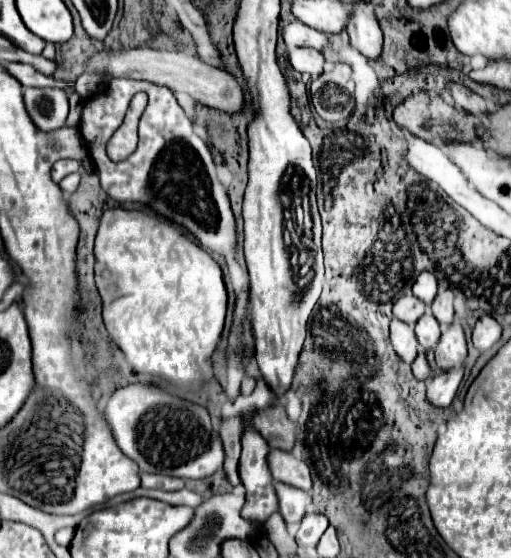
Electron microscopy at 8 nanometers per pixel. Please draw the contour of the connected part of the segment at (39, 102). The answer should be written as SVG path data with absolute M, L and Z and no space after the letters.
M25 88L25 106L33 124L41 130L63 128L69 114L69 102L57 88Z

